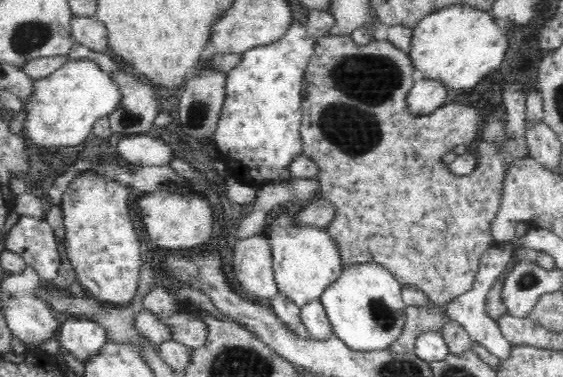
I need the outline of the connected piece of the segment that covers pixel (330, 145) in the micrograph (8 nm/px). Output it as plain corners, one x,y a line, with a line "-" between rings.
333,33
324,36
323,38
316,38
315,49
310,57
310,63
305,69
306,89
303,93
303,101
301,103
301,114
303,115
302,125
300,125
300,135
303,139
304,155
317,163
319,167
319,173
315,177
318,181
318,193
322,200
327,200
335,207
336,217
325,228
330,232
331,238
338,243
340,259
344,265
361,264
361,263
375,263
381,267
386,268
403,286
414,286
417,290
420,290
424,297
430,300
430,307
415,307
410,305
406,309
406,321
400,337
396,339
396,342
387,348
392,352
412,352
415,349
416,341
418,337
425,332
442,332
442,329
450,321
449,316
445,313
445,308
460,295
466,293
474,279
476,279
476,273
478,273
478,265
480,265
480,259
484,255
486,249
490,249
492,245
500,245
492,238
492,232
490,232
490,225
492,220
496,217
498,209
500,209
501,199
501,184
504,183
505,169
510,164
514,163
518,159
524,159
529,155
528,144
524,139
525,124
527,123
525,118
525,100
527,95
519,85
516,87
508,87
504,89
504,105
507,109
507,141
503,145
496,145
496,142
485,142
479,139
477,148
479,151
479,158
477,164
473,169
473,172
467,176
452,175
448,164
442,162
442,157
449,151
452,151
457,145
466,145
466,141
475,141
479,138
480,129
482,123
484,123
484,111
466,104
451,103
441,105
438,109
431,111
428,115
416,116
408,110
408,95
410,89
414,85
414,66
412,66
412,60
408,57
405,51
397,48
389,40
372,40
366,45
359,45
354,43
351,38
351,34
346,35
334,35

